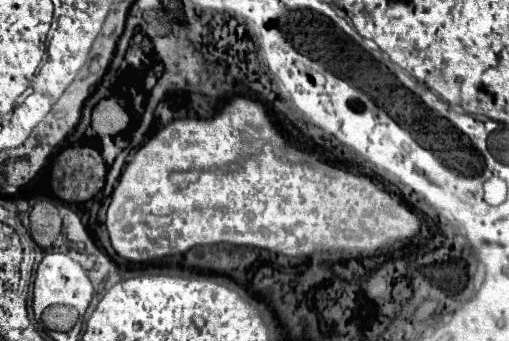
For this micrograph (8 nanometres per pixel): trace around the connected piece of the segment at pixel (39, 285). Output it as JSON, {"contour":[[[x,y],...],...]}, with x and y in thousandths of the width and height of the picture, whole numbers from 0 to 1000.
{"contour":[[[98,739],[86,751],[86,762],[79,768],[79,780],[71,792],[71,827],[67,827],[67,921],[71,921],[71,933],[83,927],[83,915],[102,891],[141,891],[145,903],[169,915],[181,868],[185,868],[181,827],[173,821],[169,792],[153,768],[145,768],[130,745],[114,745],[114,739]]]}

